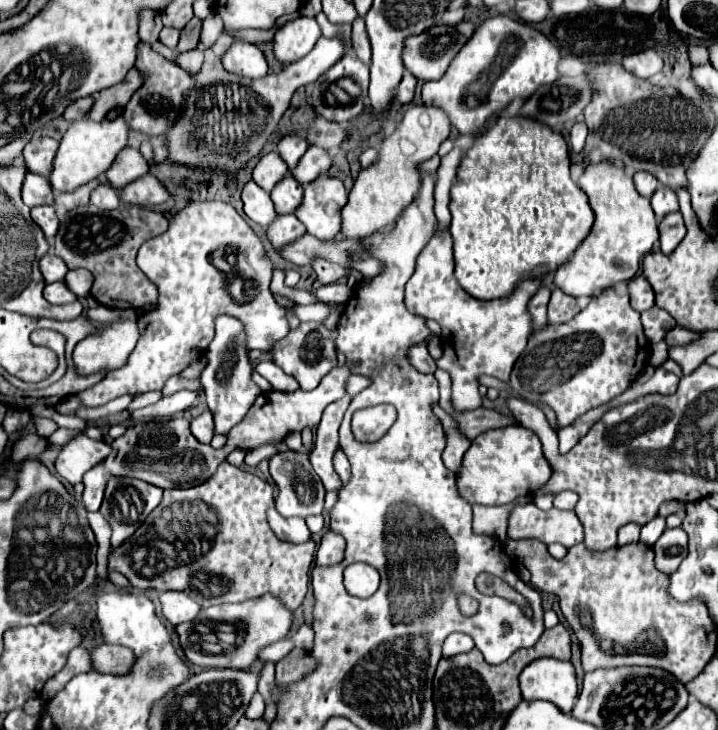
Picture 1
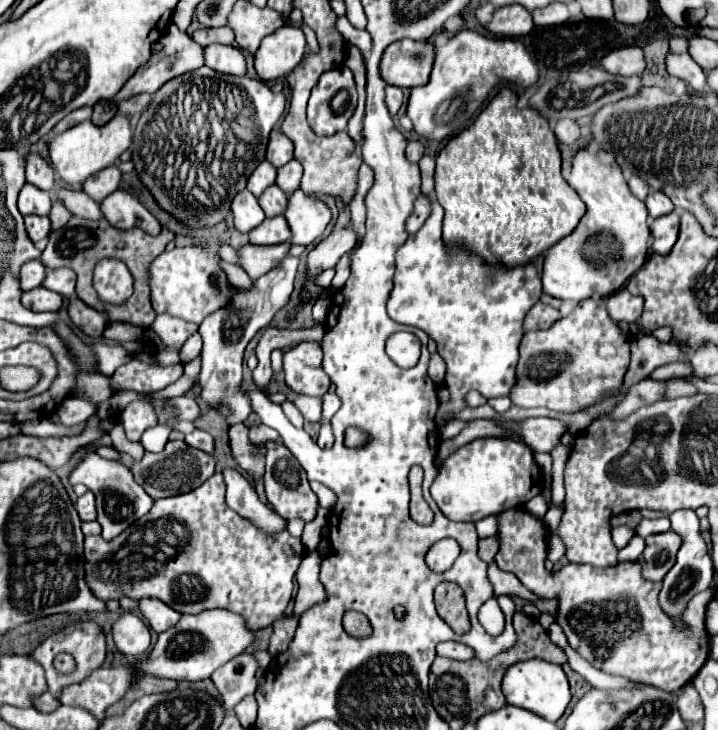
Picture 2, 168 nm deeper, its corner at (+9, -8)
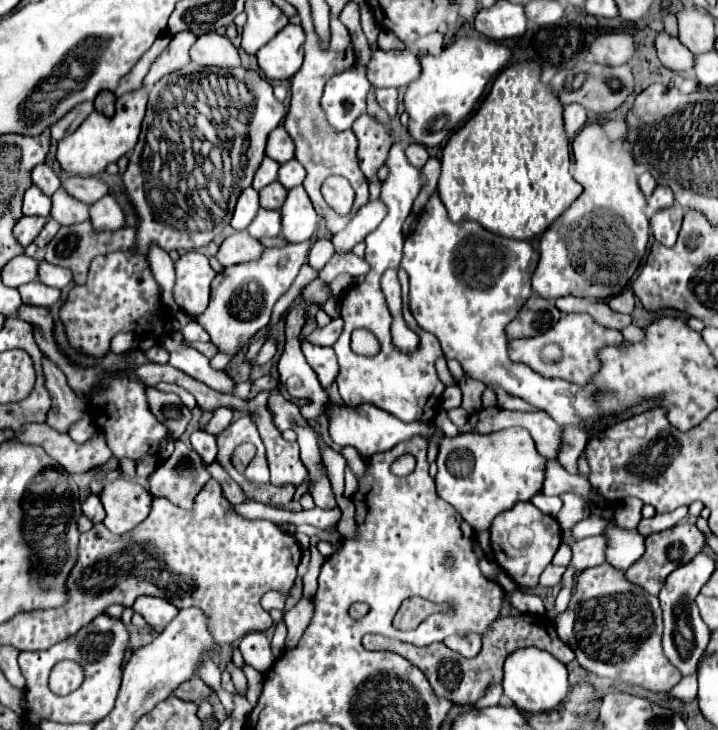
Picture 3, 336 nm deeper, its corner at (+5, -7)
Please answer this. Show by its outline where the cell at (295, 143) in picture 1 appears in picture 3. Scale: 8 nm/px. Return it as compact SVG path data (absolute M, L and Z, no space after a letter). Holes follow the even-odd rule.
M278 126L270 134L268 146L266 146L266 156L276 160L278 164L284 164L294 158L294 142L292 142L290 134L284 130L284 126Z

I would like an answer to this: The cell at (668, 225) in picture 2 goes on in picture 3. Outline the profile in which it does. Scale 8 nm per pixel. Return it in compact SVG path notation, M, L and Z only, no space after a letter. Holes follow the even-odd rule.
M678 204L656 212L650 218L650 228L652 228L652 234L654 234L656 242L660 242L668 248L674 246L676 238L678 238L678 232L682 228L682 218L684 218L684 210Z

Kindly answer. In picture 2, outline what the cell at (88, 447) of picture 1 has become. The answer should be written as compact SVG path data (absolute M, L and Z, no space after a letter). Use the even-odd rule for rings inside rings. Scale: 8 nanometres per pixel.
M90 453L82 459L82 463L72 471L70 475L72 485L86 485L94 495L96 495L96 507L98 507L98 523L102 525L102 537L106 541L114 539L120 535L126 527L130 527L136 517L142 517L150 511L152 507L152 497L134 481L132 473L128 467L124 467L118 461L108 461L102 459L96 453Z

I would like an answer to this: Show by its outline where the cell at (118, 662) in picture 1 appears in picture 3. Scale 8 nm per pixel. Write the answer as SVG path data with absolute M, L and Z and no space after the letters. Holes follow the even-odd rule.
M190 678L190 680L186 680L182 686L178 686L176 690L174 690L174 696L178 696L178 698L182 698L182 700L192 700L192 702L202 702L208 694L212 692L212 688L208 688L200 678Z

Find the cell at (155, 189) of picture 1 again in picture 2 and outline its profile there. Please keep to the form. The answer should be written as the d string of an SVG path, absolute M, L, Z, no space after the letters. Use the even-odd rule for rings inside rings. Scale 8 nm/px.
M114 191L110 193L102 203L102 215L112 227L118 229L130 229L130 227L140 227L150 235L160 233L160 223L156 217L128 191Z

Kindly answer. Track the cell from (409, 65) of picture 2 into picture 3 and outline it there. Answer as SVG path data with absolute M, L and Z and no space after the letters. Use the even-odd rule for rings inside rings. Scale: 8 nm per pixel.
M374 50L368 64L370 84L376 88L402 88L422 74L420 56L404 50Z

